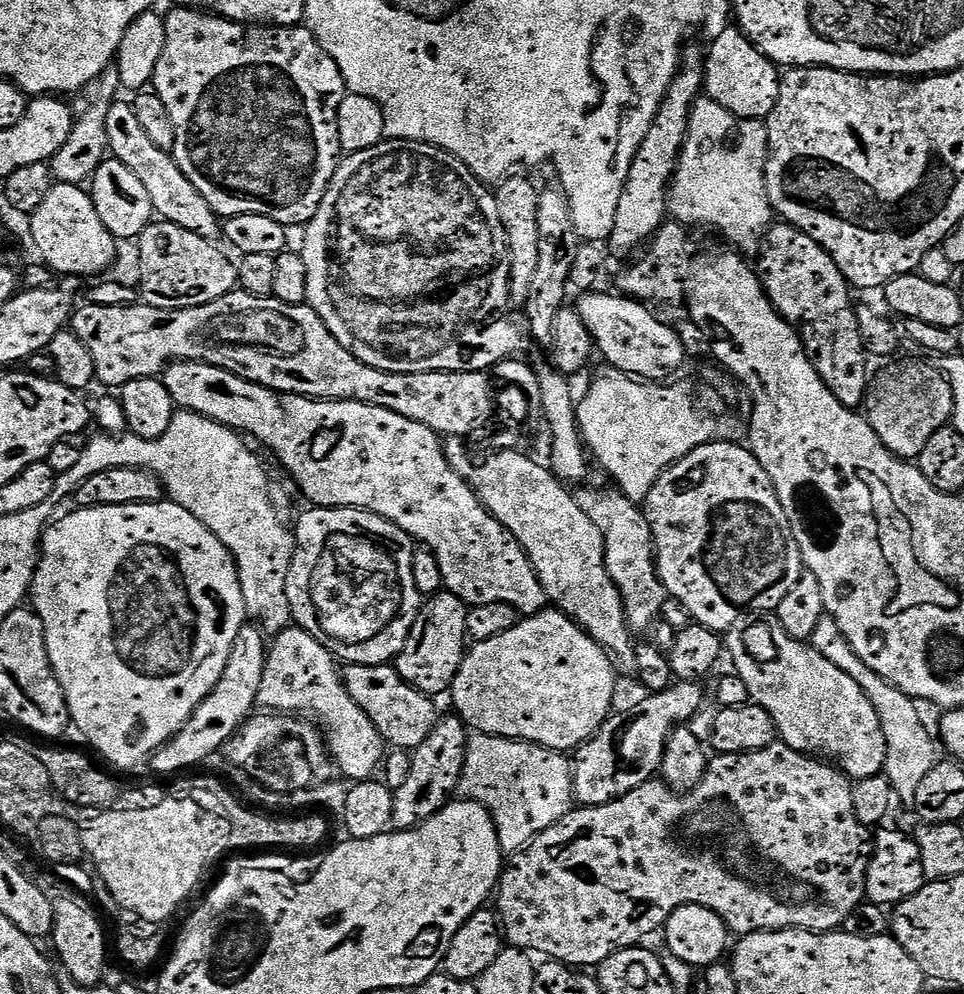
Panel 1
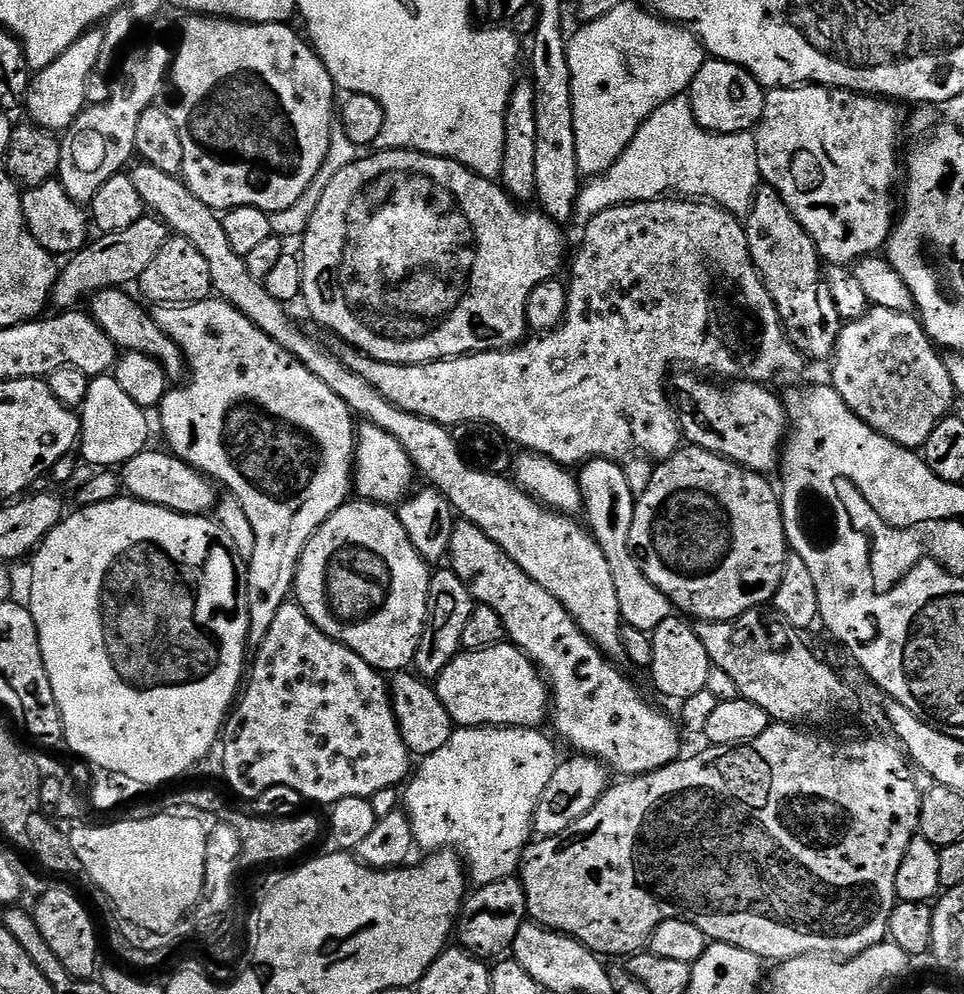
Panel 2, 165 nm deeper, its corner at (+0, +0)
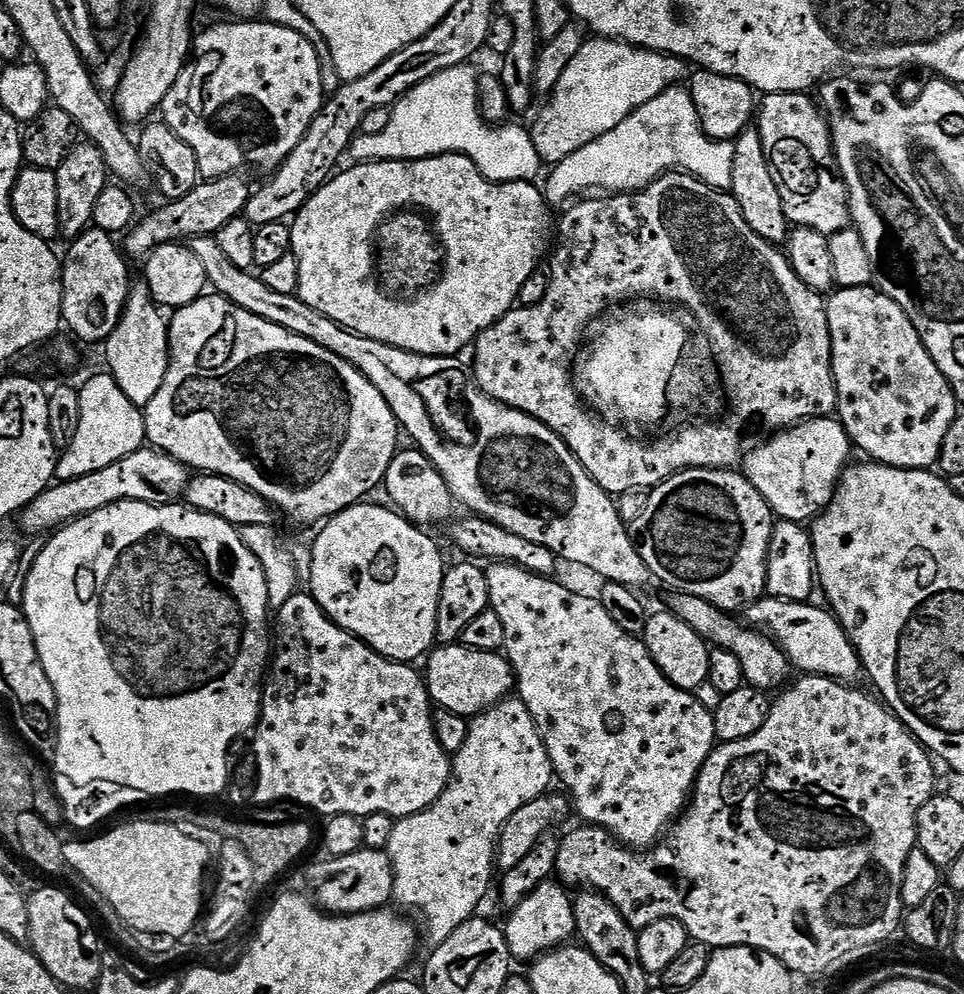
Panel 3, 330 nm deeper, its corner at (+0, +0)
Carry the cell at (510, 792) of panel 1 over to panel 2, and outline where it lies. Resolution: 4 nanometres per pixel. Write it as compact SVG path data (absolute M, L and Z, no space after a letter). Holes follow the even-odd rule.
M457 727L455 731L453 731L452 737L450 738L450 742L446 742L446 746L442 746L442 750L434 750L434 754L430 754L429 756L423 757L419 761L418 767L415 769L414 775L407 781L406 791L403 793L402 800L406 805L406 811L408 813L408 817L410 818L410 826L412 827L412 833L414 834L414 838L416 839L416 848L422 850L425 848L425 853L431 854L433 852L443 852L445 850L455 850L462 857L465 865L467 875L470 877L471 883L473 880L473 885L479 886L481 884L489 884L490 882L498 882L499 880L507 880L509 878L515 877L517 875L518 869L522 863L522 857L524 855L525 848L528 847L530 843L530 837L533 835L534 829L532 827L532 819L534 818L534 814L538 810L538 802L542 798L543 792L546 790L546 786L550 783L550 778L554 775L554 770L556 769L556 765L558 763L558 755L556 756L556 748L552 745L553 737L551 735L543 736L543 731L540 728L462 728Z

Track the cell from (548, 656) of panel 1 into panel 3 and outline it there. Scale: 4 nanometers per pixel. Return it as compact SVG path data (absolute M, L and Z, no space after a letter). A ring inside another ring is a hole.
M457 642L433 647L427 660L428 694L433 705L442 707L447 712L471 718L487 712L513 695L516 676L512 672L511 664L500 652L474 650L467 648L462 642Z

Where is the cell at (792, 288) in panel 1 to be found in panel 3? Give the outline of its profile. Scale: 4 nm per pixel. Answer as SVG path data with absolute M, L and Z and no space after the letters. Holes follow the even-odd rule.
M759 127L745 128L734 141L734 174L730 195L738 202L742 218L746 218L754 234L777 246L787 241L790 225L786 218L786 210L782 206L782 194L774 182L772 168L768 165Z

